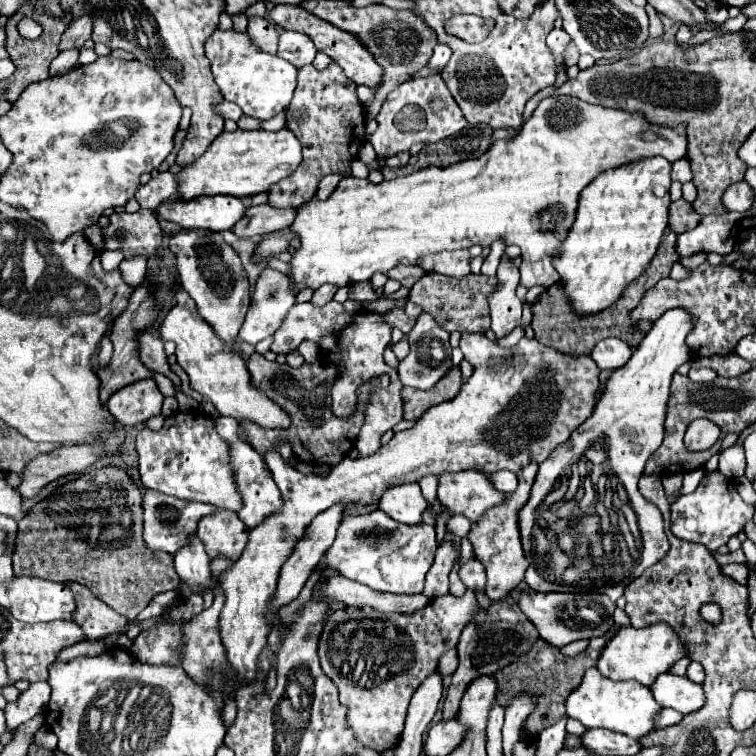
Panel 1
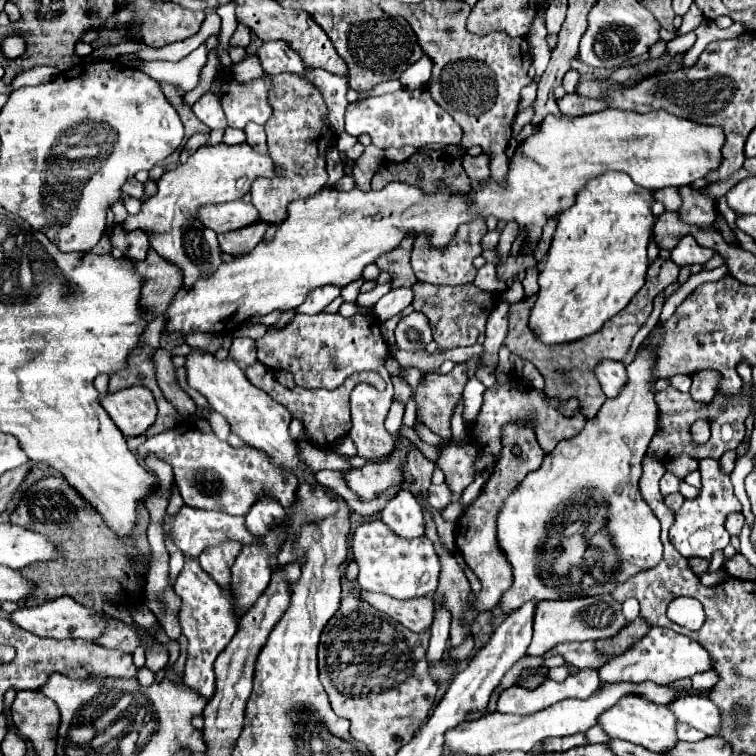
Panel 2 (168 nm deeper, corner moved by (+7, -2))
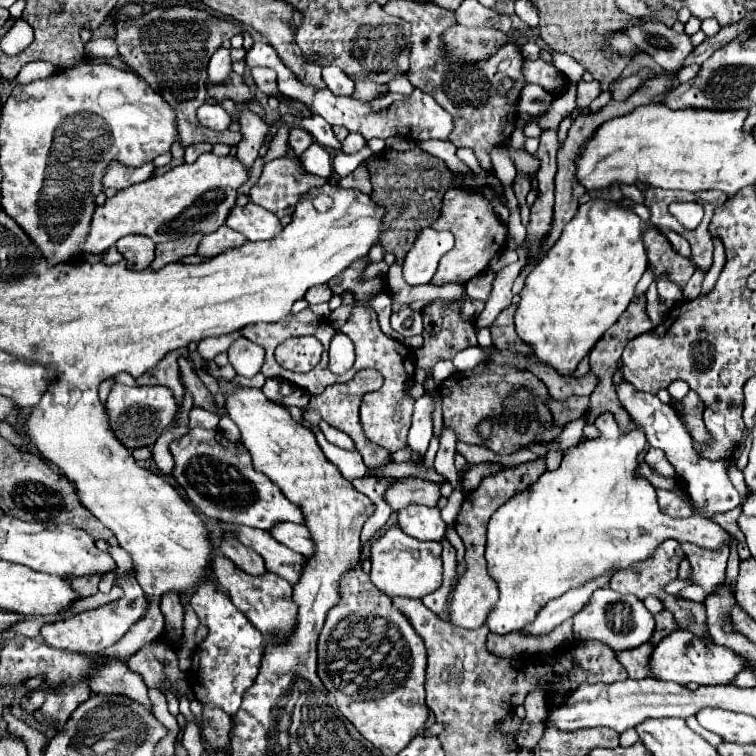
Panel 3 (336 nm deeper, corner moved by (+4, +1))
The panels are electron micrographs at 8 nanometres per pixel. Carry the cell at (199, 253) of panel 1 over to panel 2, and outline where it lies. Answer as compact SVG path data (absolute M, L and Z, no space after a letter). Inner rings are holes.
M248 142L242 144L214 144L200 146L186 164L178 164L174 170L168 170L158 180L158 192L142 204L136 216L128 216L124 220L124 230L142 228L150 234L152 248L182 270L182 286L192 288L200 278L208 278L214 274L220 264L224 264L222 250L216 238L216 232L202 228L196 220L198 206L206 202L228 202L240 200L256 178L272 178L276 176L276 166L272 156L256 152ZM192 226L192 228L190 228Z

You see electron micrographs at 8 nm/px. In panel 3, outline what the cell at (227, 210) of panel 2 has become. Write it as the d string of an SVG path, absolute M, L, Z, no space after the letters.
M247 203L245 207L233 207L225 225L243 233L247 241L275 239L283 229L279 217L255 203Z

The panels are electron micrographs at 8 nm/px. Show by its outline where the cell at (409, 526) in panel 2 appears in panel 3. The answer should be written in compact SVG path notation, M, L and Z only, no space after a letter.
M409 505L397 515L399 527L403 533L419 539L419 541L441 541L445 537L447 525L435 507Z

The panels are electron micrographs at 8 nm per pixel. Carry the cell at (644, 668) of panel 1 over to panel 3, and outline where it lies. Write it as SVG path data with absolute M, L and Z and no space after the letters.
M673 631L667 635L653 651L651 655L651 671L657 679L663 681L673 681L679 685L687 683L697 683L697 685L731 685L745 669L745 661L731 651L729 647L723 645L709 645L701 637L693 635L691 631Z

